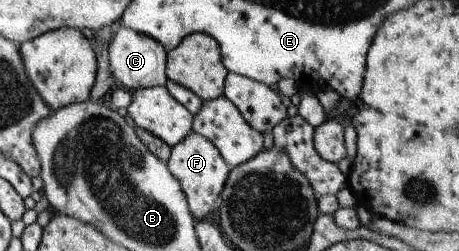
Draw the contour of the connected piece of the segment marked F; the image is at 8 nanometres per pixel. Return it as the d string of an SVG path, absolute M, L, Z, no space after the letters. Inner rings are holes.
M192 131L171 148L165 165L170 174L178 180L188 210L196 221L204 218L208 212L218 207L219 194L226 182L230 168L219 155L218 149L209 140Z

